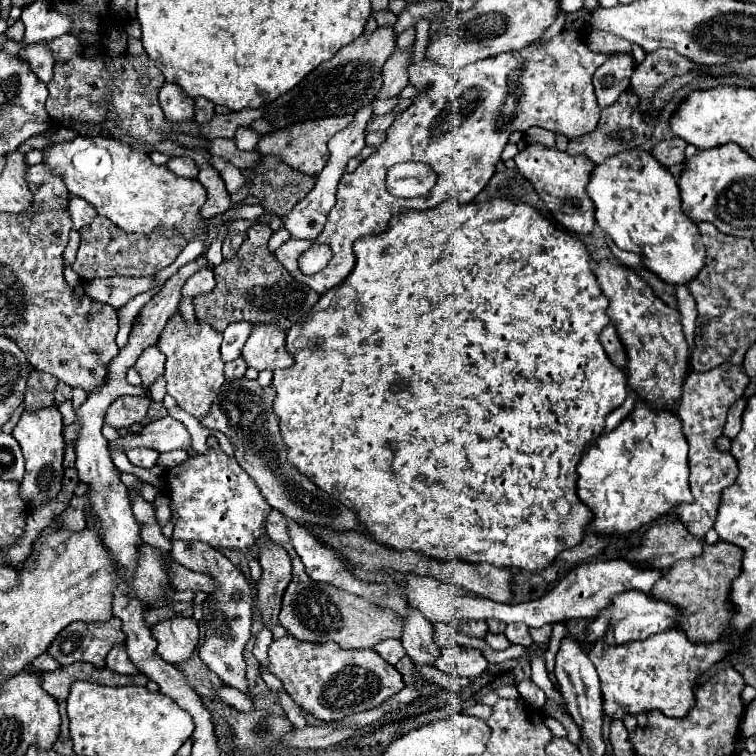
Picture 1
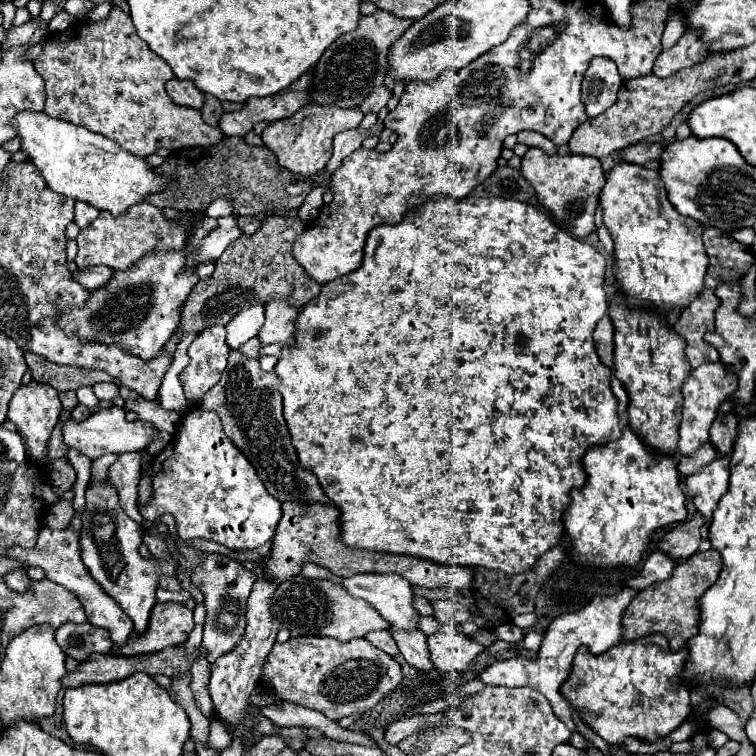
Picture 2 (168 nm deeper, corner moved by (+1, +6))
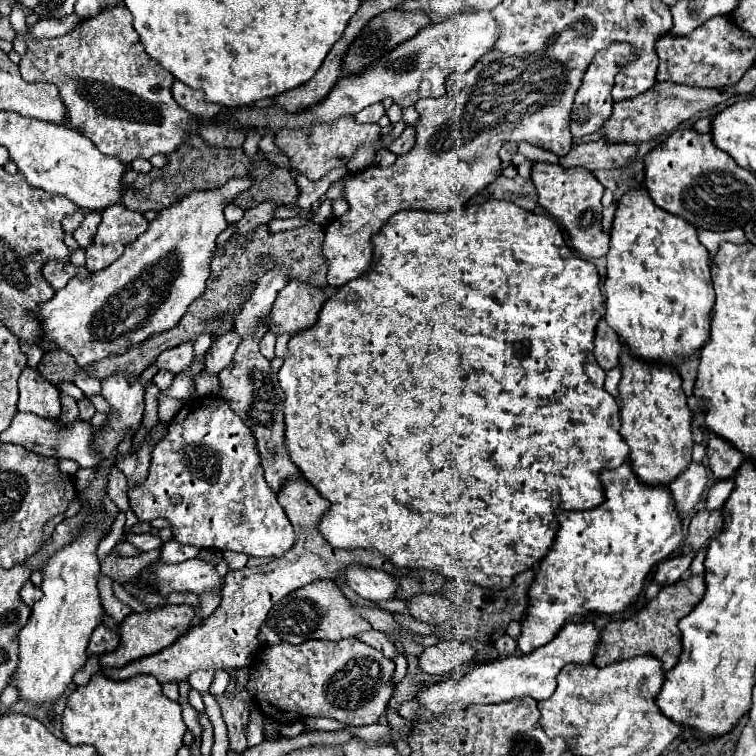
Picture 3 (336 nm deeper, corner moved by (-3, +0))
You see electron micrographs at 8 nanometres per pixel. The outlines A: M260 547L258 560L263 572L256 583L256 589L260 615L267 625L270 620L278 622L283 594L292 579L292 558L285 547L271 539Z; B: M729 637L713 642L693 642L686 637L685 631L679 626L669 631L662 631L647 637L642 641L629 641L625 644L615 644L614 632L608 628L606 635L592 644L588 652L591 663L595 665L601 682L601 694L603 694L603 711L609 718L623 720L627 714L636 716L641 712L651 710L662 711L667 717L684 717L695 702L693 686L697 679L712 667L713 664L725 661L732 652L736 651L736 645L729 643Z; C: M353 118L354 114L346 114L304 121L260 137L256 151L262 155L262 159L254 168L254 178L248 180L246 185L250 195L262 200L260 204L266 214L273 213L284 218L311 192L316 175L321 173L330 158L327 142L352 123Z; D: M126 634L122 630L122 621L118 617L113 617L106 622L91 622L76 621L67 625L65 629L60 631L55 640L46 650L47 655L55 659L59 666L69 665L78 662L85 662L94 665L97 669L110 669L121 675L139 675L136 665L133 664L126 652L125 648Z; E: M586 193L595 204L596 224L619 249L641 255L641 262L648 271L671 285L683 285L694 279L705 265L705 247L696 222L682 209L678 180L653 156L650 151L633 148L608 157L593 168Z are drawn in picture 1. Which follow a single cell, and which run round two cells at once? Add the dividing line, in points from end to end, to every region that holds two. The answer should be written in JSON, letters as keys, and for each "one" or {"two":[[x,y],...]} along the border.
{"A":"one","B":"one","C":{"two":[[262,156],[273,154],[282,158],[290,166],[315,176]]},"D":{"two":[[123,644],[117,644],[106,655],[106,667]]},"E":"one"}

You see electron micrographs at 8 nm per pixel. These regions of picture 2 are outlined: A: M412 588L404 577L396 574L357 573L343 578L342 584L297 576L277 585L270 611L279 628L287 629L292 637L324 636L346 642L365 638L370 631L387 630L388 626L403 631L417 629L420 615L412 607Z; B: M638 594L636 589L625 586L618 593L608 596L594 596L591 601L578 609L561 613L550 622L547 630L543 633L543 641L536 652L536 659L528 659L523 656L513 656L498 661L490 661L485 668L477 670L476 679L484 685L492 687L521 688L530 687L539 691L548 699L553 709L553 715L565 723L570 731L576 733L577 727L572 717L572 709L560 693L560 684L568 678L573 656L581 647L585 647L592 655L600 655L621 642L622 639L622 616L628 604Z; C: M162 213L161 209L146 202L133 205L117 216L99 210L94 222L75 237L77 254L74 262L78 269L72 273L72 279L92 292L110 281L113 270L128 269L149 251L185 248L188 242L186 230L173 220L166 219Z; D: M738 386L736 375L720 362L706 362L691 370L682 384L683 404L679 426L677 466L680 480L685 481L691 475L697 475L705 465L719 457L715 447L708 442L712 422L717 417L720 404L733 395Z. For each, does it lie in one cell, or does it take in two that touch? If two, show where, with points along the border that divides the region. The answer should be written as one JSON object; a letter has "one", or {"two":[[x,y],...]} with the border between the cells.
{"A":{"two":[[340,584],[354,596],[363,598],[389,625]]},"B":"one","C":{"two":[[78,269],[100,264],[105,264],[113,269]]},"D":{"two":[[707,442],[704,442],[689,454],[679,454]]}}

